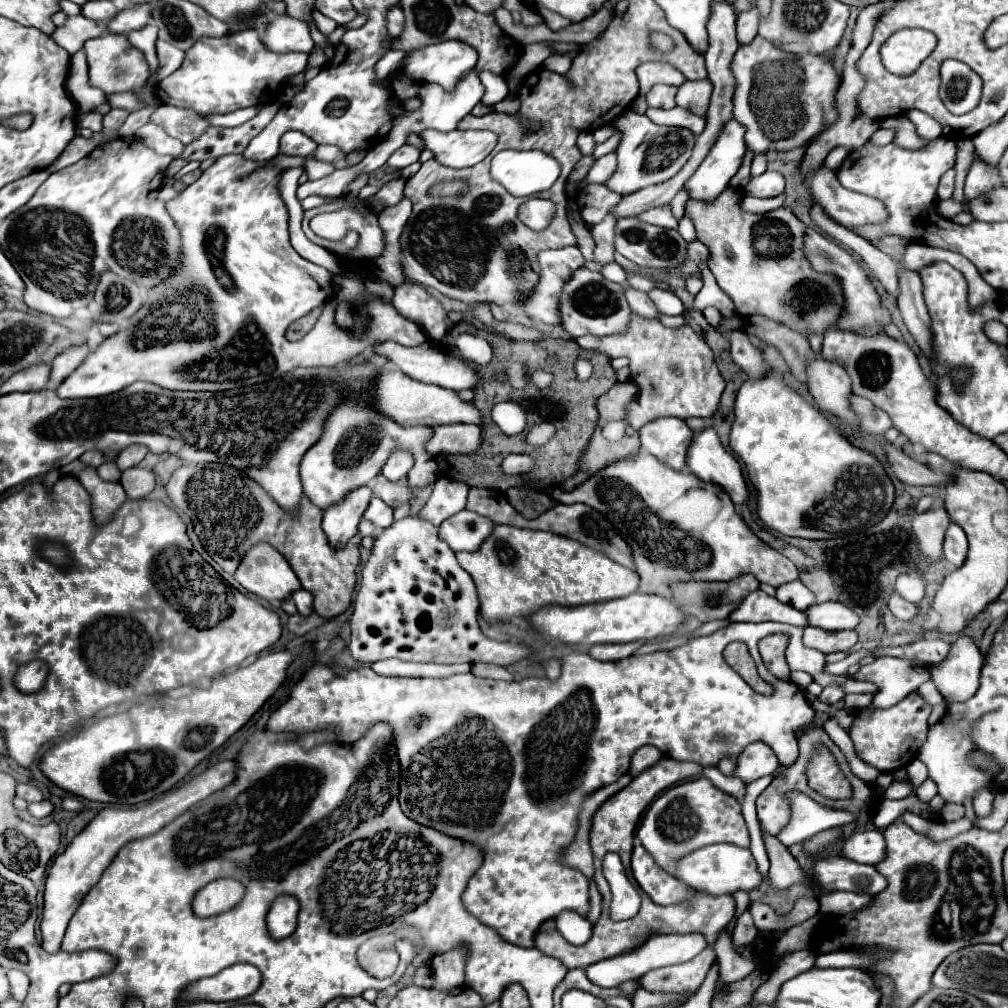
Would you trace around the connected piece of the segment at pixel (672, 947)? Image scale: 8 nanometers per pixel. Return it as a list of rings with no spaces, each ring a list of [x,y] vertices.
[[[699,932],[651,936],[647,942],[643,942],[643,944],[637,946],[635,950],[629,950],[629,952],[619,954],[619,956],[613,956],[613,958],[599,960],[599,962],[587,966],[585,972],[587,972],[587,978],[589,978],[593,984],[603,986],[603,988],[615,988],[615,986],[619,986],[621,982],[639,978],[639,976],[643,976],[643,974],[649,972],[649,970],[655,970],[655,968],[661,968],[661,966],[669,966],[669,964],[687,962],[687,960],[695,958],[701,950],[705,950],[705,946],[707,946],[707,940],[705,940],[705,936],[699,934]]]

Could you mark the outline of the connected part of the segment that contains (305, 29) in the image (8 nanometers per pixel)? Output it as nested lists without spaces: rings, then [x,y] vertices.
[[[289,14],[273,18],[263,30],[261,40],[273,52],[311,52],[315,46],[309,34],[309,24],[295,20]]]

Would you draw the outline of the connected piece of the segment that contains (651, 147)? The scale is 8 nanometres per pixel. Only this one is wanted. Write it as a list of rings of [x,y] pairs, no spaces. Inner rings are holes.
[[[625,110],[619,118],[613,120],[613,126],[621,132],[621,142],[615,150],[617,170],[605,182],[605,186],[621,196],[625,194],[625,188],[647,188],[671,180],[671,176],[675,176],[691,158],[695,146],[695,136],[689,130],[657,126],[647,116],[633,110]]]

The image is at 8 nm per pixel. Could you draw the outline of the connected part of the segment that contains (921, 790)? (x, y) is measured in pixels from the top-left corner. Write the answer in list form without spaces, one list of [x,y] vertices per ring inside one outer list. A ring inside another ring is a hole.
[[[927,778],[917,789],[916,796],[924,803],[929,803],[937,793],[936,784],[930,778]]]

